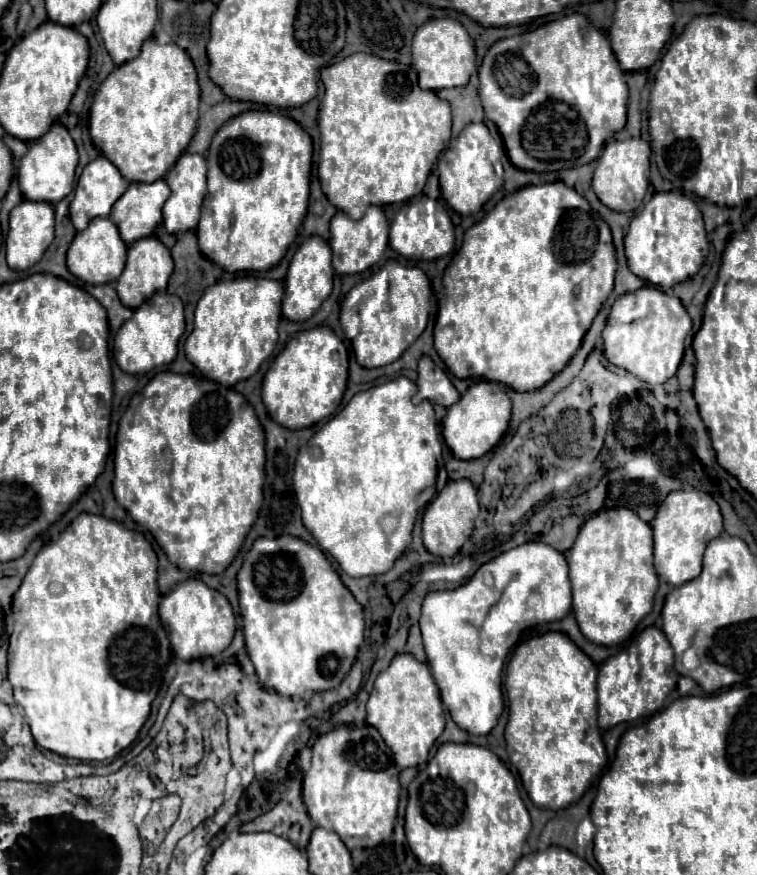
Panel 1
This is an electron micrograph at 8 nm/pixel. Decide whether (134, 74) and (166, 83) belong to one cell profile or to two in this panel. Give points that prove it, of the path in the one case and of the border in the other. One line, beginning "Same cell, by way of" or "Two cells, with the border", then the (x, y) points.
Same cell, by way of (141, 84), (154, 72)

